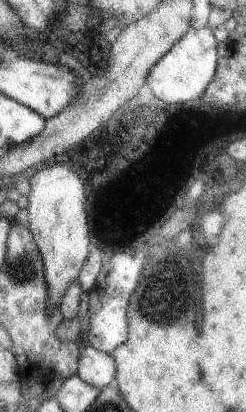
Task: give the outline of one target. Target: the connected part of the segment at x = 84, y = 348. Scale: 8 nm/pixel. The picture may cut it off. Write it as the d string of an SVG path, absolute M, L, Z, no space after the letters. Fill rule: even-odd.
M82 345L76 363L75 375L88 385L102 389L111 385L114 377L114 360L108 353L102 353L88 345Z

